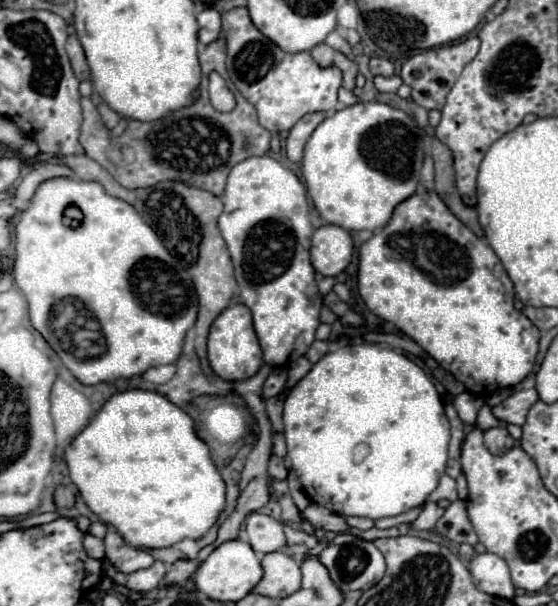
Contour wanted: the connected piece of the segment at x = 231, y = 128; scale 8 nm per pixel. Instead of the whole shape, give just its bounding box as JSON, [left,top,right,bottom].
[80,39,272,197]

